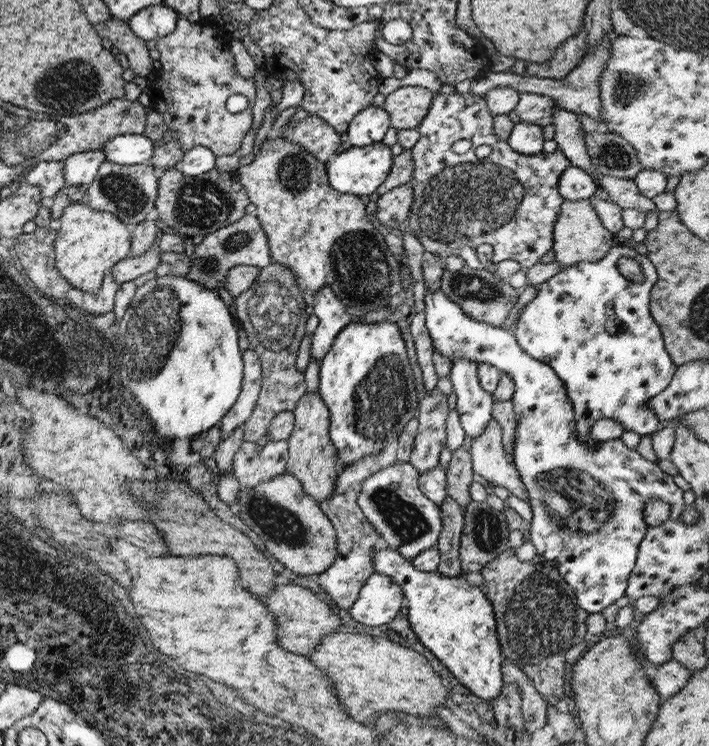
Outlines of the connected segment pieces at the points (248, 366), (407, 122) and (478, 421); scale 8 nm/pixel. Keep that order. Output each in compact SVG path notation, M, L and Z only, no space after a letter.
M248 348L242 352L242 383L235 402L221 417L218 424L220 436L226 439L234 428L241 427L254 409L260 391L260 360L255 351Z
M402 86L384 97L389 126L396 131L415 129L427 114L433 94L424 87Z
M457 359L452 362L448 374L452 391L456 396L455 410L458 412L461 428L464 430L464 434L471 439L480 435L491 420L490 414L493 399L491 393L485 392L478 383L476 375L477 365L478 362L473 359Z

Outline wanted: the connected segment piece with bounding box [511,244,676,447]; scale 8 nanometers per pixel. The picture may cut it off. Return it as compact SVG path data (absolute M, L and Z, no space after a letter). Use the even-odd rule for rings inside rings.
M621 244L615 245L607 251L607 254L605 254L602 259L595 262L581 261L571 266L562 267L562 269L551 276L551 278L548 278L541 284L538 284L536 287L537 293L535 293L535 296L527 304L525 304L526 306L520 314L519 320L514 324L515 326L511 330L517 346L525 352L527 356L550 366L553 369L553 372L557 375L557 378L561 380L574 410L575 435L581 443L589 445L589 447L597 446L598 441L595 441L589 436L589 427L600 418L612 418L622 426L622 430L630 430L631 432L636 432L640 435L651 435L656 431L655 426L657 426L659 420L653 411L646 409L643 406L643 402L652 396L659 394L669 384L669 381L676 369L676 366L673 364L671 357L667 354L666 348L664 347L663 337L660 333L659 325L651 318L651 313L649 312L649 294L651 288L653 287L653 283L657 279L658 276L655 267L646 255L641 255L634 249ZM621 256L634 258L639 263L644 276L641 283L627 281L617 271L615 263L618 258L621 258Z

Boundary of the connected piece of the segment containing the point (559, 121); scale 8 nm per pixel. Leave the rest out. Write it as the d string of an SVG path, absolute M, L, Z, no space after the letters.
M556 108L552 114L552 124L555 126L552 140L557 143L557 149L568 158L570 166L596 174L598 170L585 150L584 131L576 114Z

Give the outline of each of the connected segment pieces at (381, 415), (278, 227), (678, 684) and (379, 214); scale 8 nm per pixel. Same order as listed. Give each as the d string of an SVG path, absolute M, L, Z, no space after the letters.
M350 321L335 336L333 344L318 362L317 394L327 407L330 423L329 438L336 448L339 467L353 464L367 455L375 455L390 440L395 440L413 418L418 401L411 369L407 363L405 344L395 323L383 321Z
M269 138L265 140L259 146L257 154L253 157L253 160L243 167L239 166L235 173L239 177L245 194L248 196L248 202L255 206L253 214L259 221L260 227L263 229L265 236L267 237L269 252L272 258L272 262L282 264L287 267L287 270L293 274L296 278L296 283L301 292L311 290L315 292L319 290L323 285L327 285L334 293L335 296L345 306L355 306L355 308L363 308L363 310L375 310L375 308L385 308L392 304L392 296L395 296L401 288L401 259L396 257L385 244L383 235L373 226L365 217L364 204L355 195L346 195L330 187L327 182L327 164L323 161L317 160L310 152L307 152L304 148L301 148L298 144L281 140L281 138Z
M673 658L660 664L653 672L655 675L651 677L652 685L657 690L661 702L679 692L687 684L691 675L688 668L681 666Z
M407 184L396 186L376 200L376 218L391 228L402 227L412 203L412 188Z

